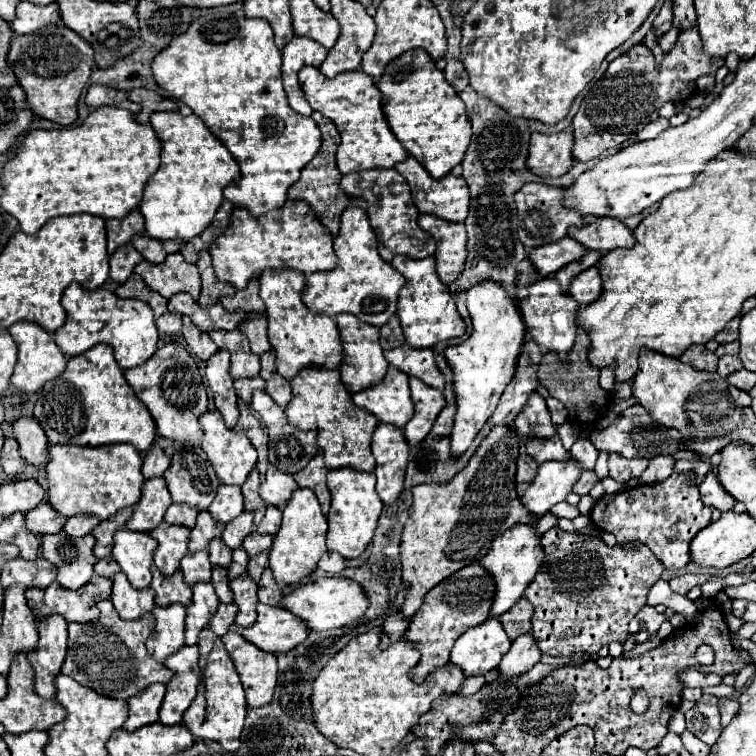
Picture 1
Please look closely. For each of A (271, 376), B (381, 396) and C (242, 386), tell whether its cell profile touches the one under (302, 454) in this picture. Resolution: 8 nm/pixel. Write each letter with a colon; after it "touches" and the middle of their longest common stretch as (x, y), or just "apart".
A: touches (272, 399)
B: apart
C: touches (252, 393)

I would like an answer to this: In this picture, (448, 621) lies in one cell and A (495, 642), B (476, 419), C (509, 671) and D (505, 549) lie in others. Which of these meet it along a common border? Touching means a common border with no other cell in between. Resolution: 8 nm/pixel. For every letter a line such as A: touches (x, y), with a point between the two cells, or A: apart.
A: touches (463, 634)
B: apart
C: apart
D: touches (494, 585)

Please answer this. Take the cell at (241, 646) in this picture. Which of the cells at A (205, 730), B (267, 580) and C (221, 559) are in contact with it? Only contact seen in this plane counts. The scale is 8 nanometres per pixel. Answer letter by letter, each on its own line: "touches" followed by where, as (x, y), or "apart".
A: touches (236, 671)
B: apart
C: apart

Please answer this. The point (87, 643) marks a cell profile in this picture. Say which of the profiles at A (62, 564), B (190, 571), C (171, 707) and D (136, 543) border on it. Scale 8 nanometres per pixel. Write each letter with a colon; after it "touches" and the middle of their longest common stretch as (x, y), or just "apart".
A: apart
B: apart
C: touches (170, 670)
D: apart

